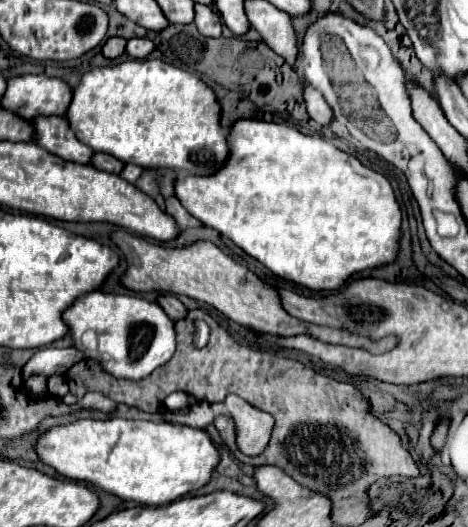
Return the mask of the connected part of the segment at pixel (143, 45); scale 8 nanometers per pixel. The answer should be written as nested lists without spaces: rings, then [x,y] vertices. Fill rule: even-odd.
[[[130,38],[126,44],[126,52],[138,60],[146,58],[152,50],[154,50],[154,42],[148,38]]]

